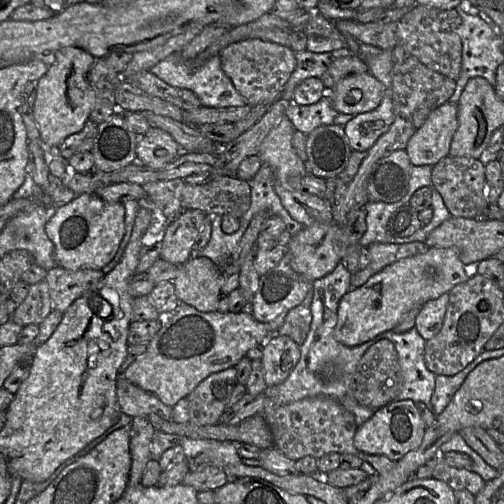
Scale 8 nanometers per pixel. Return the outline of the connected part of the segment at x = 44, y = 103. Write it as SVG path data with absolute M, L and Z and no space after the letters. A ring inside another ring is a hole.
M78 47L61 48L55 53L53 64L48 66L47 72L37 81L33 117L39 130L40 140L45 147L58 146L68 136L80 132L88 120L93 105L93 91L87 76L95 61L95 57Z

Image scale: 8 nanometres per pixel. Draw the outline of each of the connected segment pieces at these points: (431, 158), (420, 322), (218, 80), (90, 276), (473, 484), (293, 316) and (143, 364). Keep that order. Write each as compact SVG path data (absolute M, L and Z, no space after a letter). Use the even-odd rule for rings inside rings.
M446 102L433 110L405 149L412 165L434 166L449 155L458 124L458 104Z
M445 293L422 305L416 317L415 328L426 341L433 338L442 328L449 294Z
M172 54L155 64L150 72L172 87L192 91L198 96L204 107L229 108L246 104L245 99L237 92L231 79L223 71L219 55L193 70L190 67L190 61L183 60L179 54Z
M55 266L47 271L45 281L53 309L64 313L79 297L87 294L105 275L102 270L68 270Z
M437 459L436 463L433 465L432 477L444 481L454 491L468 490L474 495L477 495L486 483L476 472L449 466L441 459Z
M313 288L307 292L304 300L298 306L292 308L286 315L283 324L277 330L277 335L286 335L299 346L305 341L312 321L311 302Z
M179 304L173 313L162 319L162 326L147 343L145 353L138 356L120 376L154 394L163 404L173 407L180 399L187 398L210 374L235 367L251 348L265 343L270 335L267 323L257 321L249 310L239 313L201 312L190 305Z

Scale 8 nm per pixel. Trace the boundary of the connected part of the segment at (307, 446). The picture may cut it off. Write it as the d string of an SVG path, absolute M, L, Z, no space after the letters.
M315 396L279 406L269 413L261 414L268 424L272 436L273 447L286 457L297 461L305 456L319 459L327 454L337 452L359 456L369 462L377 474L390 471L397 463L383 455L370 455L358 450L354 445L354 436L358 426L355 416L339 402L327 396Z

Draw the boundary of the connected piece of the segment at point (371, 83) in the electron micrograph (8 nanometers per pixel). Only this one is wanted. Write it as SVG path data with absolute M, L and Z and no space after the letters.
M367 71L342 79L327 93L338 113L357 115L378 107L384 89L383 84Z

